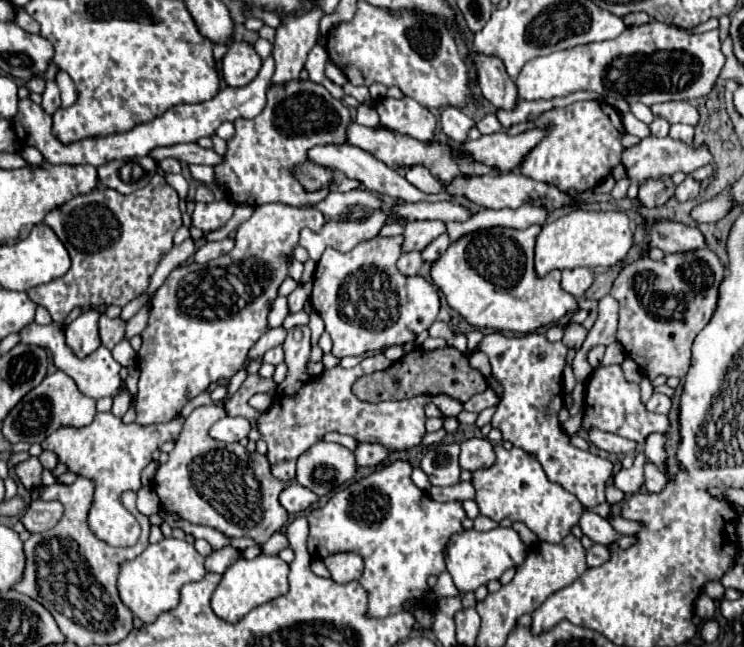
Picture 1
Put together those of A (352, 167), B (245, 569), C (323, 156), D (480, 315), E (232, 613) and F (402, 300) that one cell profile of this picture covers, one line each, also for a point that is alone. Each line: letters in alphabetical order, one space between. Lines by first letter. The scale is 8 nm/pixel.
A C
B E
D
F

